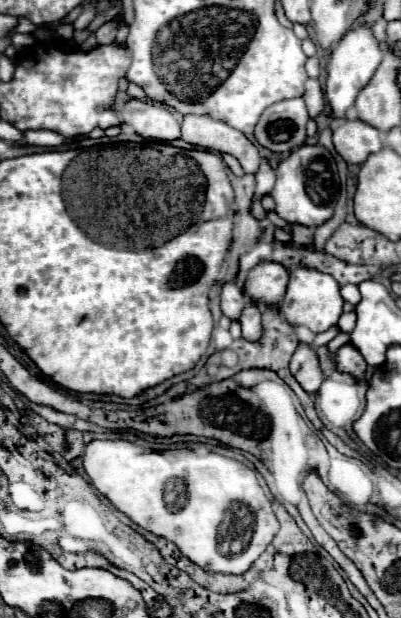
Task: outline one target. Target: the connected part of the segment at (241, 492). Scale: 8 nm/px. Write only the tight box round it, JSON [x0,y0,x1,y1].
[83,438,279,574]

